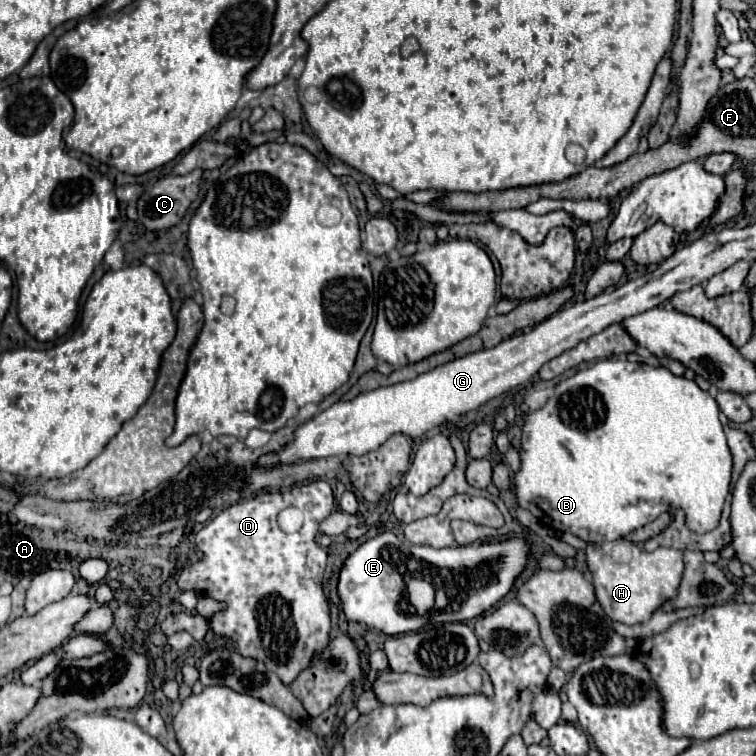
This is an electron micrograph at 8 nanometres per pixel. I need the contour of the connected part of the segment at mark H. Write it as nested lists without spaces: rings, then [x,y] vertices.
[[[632,541],[612,543],[588,543],[586,547],[588,569],[594,577],[596,597],[604,607],[606,615],[624,625],[646,623],[664,601],[678,595],[678,585],[684,573],[682,551],[678,549],[656,549],[652,553],[640,549]]]

